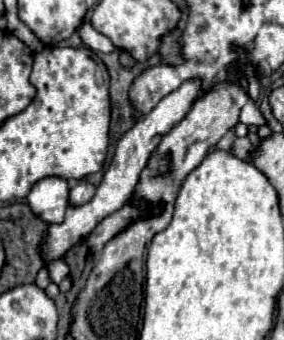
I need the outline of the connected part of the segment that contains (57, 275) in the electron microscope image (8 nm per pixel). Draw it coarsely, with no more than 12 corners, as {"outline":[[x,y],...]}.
{"outline":[[63,259],[47,263],[51,281],[59,285],[69,267]]}

